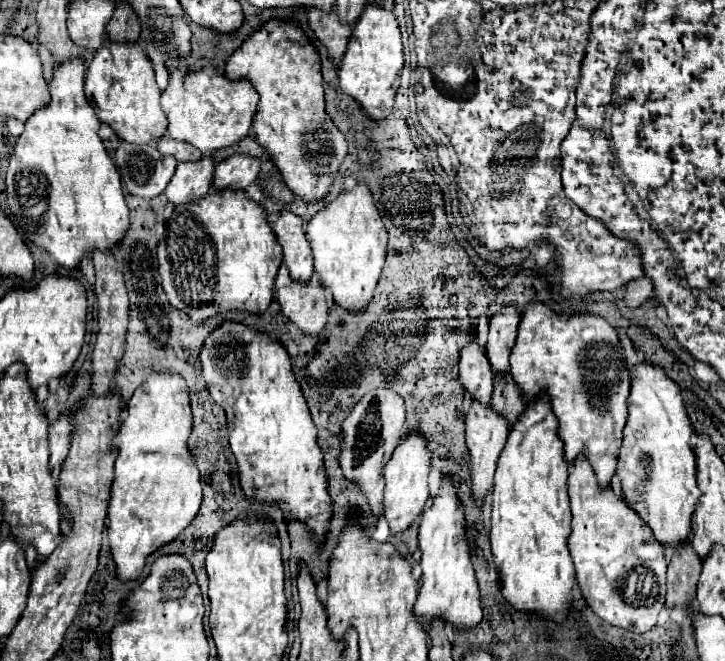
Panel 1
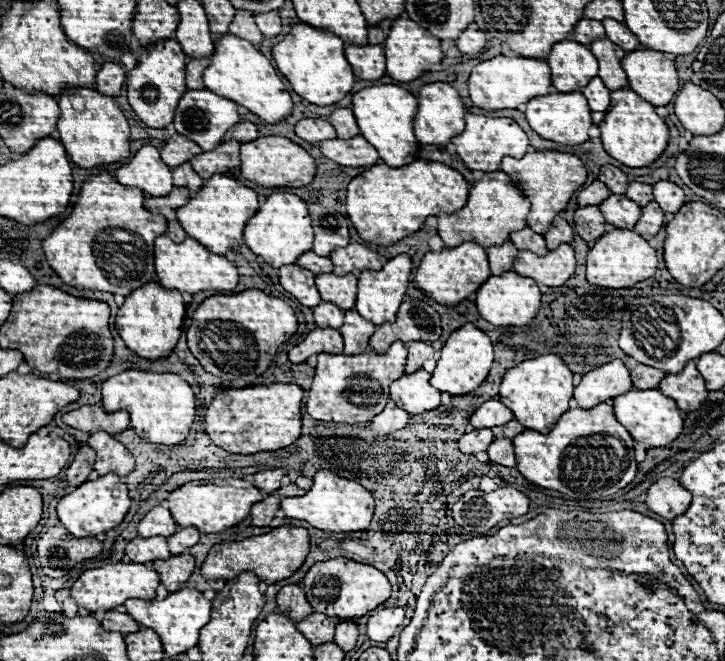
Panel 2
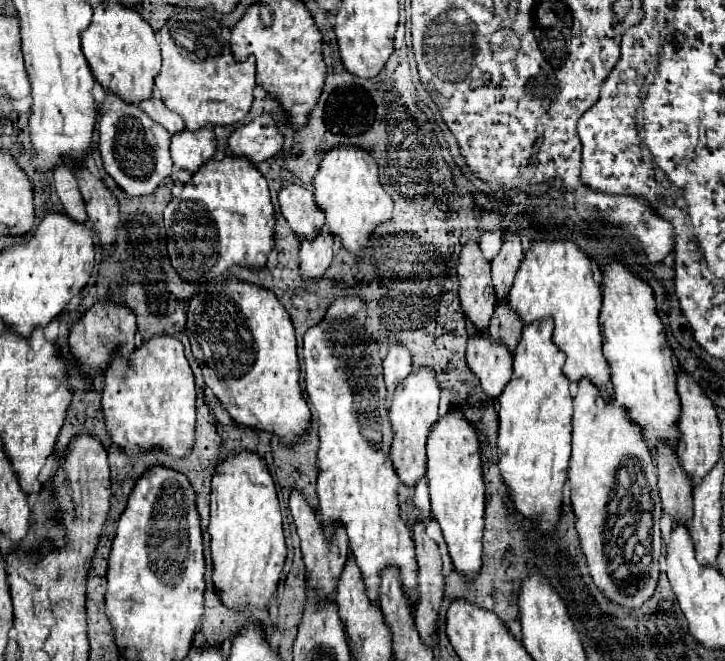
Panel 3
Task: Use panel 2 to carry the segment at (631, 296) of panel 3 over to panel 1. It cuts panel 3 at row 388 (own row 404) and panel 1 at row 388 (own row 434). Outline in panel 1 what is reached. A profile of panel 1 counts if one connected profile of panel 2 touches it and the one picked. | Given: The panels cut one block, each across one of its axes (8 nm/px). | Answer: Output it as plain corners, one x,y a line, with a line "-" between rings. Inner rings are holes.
640,364
634,372
628,396
628,422
618,456
618,478
626,504
654,530
662,548
682,546
690,536
690,522
696,510
700,490
696,486
696,456
692,448
694,430
684,410
680,388
662,368

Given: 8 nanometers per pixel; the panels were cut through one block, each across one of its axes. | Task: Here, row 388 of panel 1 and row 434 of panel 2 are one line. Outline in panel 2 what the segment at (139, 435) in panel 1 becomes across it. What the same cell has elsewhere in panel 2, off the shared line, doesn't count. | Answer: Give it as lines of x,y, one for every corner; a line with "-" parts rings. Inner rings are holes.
126,370
116,374
102,384
102,402
106,412
126,408
126,412
130,412
130,426
136,430
138,438
164,446
182,444
196,414
196,398
190,384
170,372
152,374
142,370

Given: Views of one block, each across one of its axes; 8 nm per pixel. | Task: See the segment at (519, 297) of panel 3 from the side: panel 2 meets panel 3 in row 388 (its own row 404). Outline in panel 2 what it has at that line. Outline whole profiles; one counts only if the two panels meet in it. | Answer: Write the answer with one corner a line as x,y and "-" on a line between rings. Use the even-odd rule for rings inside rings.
602,402
590,410
572,408
562,414
548,434
524,430
512,442
518,460
516,468
528,482
558,490
576,500
606,498
626,488
636,476
634,440
618,424
610,402

